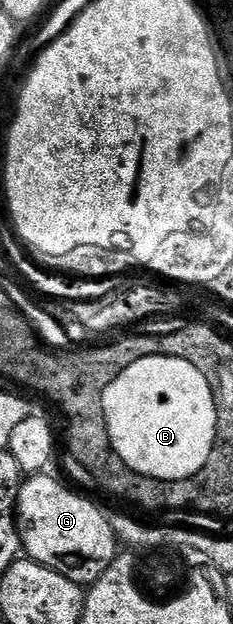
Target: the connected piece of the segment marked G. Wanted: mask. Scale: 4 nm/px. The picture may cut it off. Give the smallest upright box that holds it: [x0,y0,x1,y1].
[17,476,115,587]

